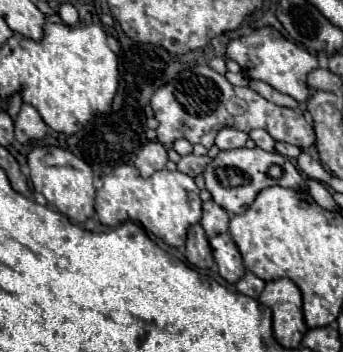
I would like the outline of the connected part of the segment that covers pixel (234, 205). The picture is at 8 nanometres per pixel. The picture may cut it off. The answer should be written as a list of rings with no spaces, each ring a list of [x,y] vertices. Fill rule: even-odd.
[[[238,148],[220,152],[204,170],[206,190],[212,194],[212,200],[228,210],[228,214],[242,214],[256,198],[256,194],[268,186],[282,186],[300,190],[304,180],[298,168],[278,152],[266,152],[262,148]]]

